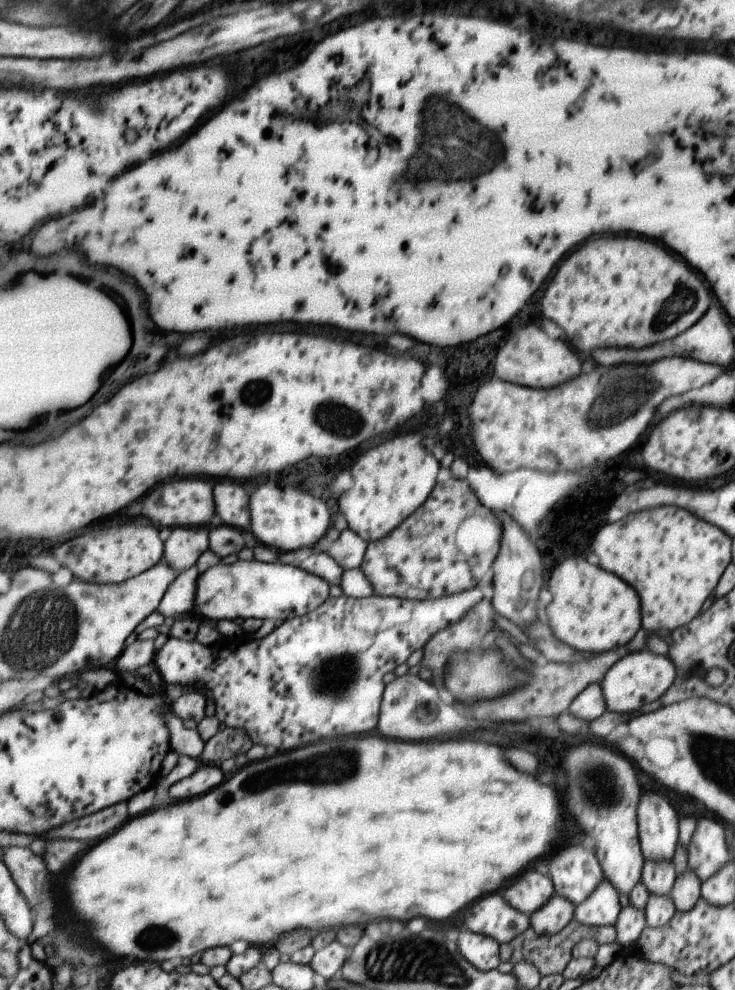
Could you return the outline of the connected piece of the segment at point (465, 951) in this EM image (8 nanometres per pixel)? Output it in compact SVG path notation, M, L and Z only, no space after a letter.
M461 928L458 949L475 968L487 972L497 968L501 961L501 946L494 937L483 936Z

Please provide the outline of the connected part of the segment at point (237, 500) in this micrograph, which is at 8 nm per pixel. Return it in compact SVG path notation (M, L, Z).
M217 484L215 486L215 500L217 500L217 522L235 528L249 528L251 526L251 498L249 492L239 484Z

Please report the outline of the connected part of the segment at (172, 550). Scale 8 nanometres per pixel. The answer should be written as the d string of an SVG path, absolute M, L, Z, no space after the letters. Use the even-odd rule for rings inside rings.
M177 527L172 529L165 547L164 561L181 574L194 567L209 550L209 527Z

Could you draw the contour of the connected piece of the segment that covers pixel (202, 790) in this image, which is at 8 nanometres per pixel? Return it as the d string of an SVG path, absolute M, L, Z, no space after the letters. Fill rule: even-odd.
M219 765L205 766L197 769L189 778L171 786L169 794L173 800L191 800L197 796L207 794L217 788L225 780L224 770Z

